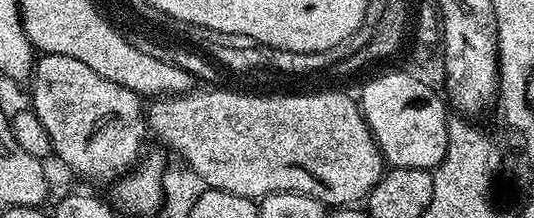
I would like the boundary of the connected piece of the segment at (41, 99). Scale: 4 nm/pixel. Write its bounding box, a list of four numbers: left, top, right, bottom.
[28,54,148,186]

